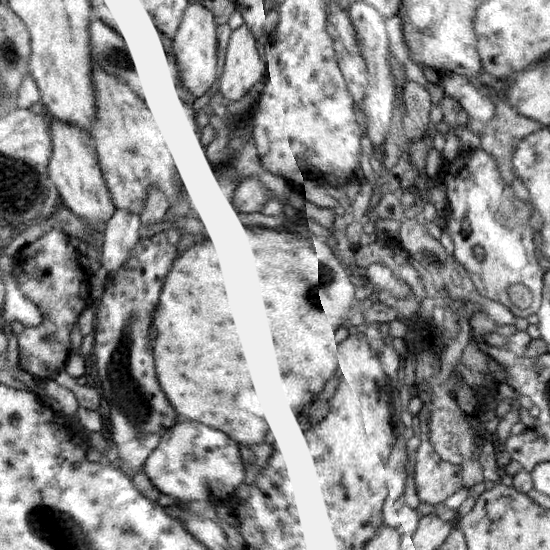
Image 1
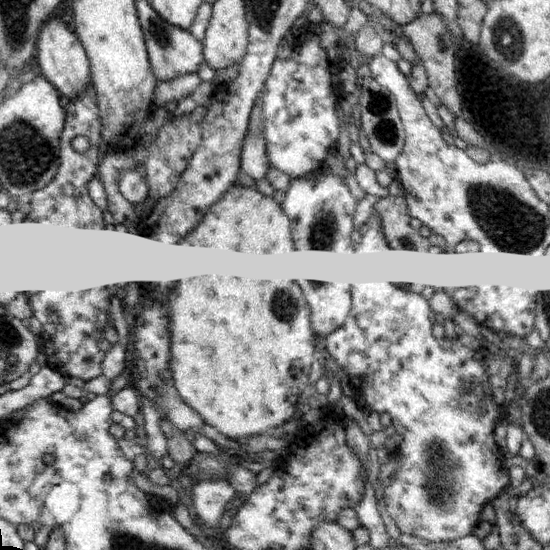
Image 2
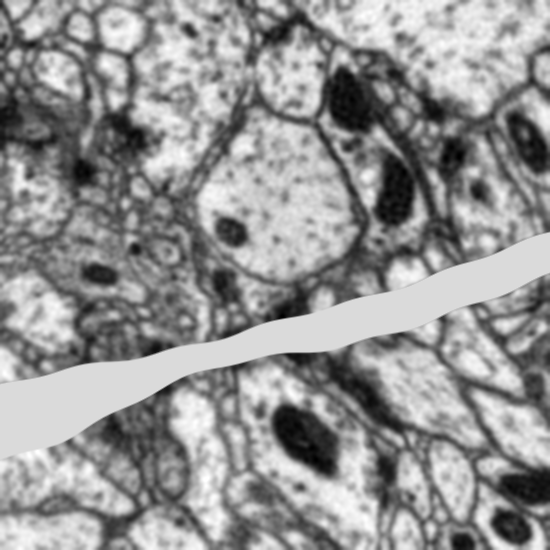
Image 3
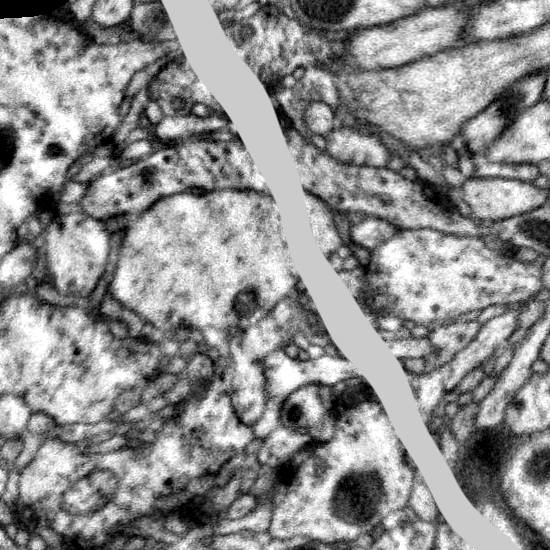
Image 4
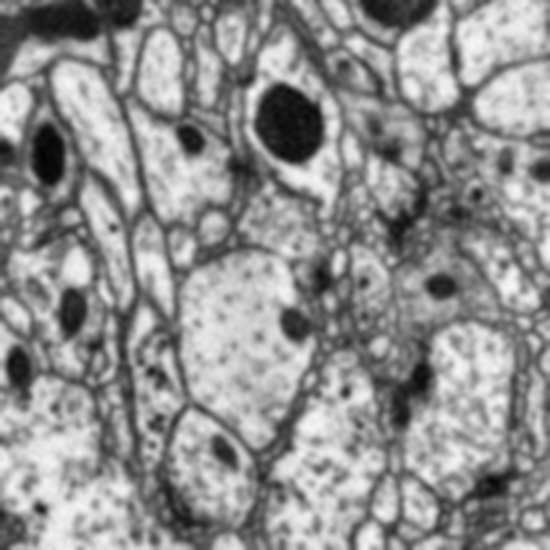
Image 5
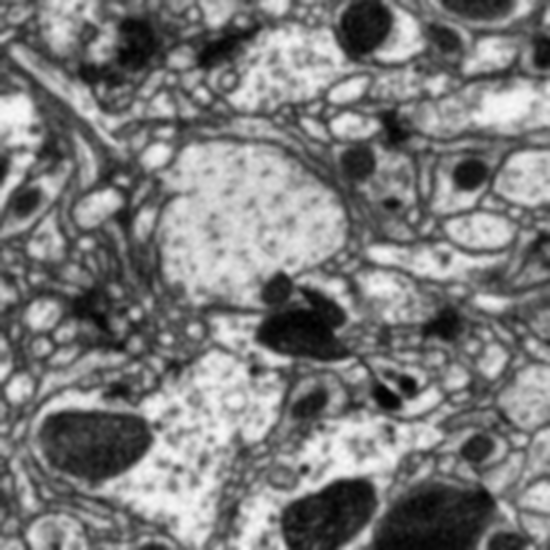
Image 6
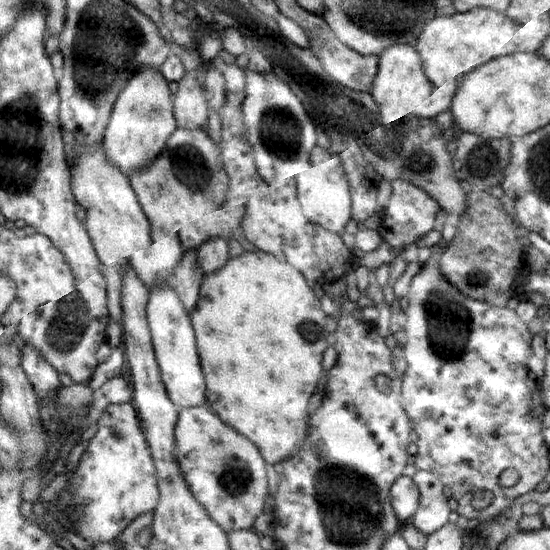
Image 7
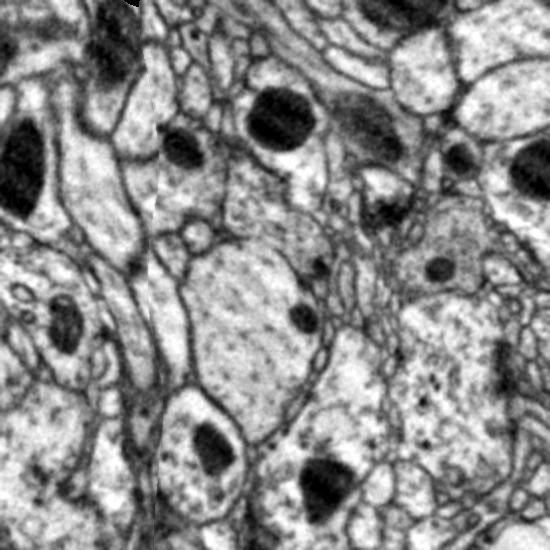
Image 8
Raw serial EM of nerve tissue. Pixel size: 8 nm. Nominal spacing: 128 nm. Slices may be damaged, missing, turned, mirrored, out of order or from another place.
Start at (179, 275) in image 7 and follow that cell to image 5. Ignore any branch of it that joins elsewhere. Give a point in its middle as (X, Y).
(183, 243)

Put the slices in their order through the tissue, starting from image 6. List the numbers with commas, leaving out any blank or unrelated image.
6, 2, 4, 1, 3, 5, 8, 7

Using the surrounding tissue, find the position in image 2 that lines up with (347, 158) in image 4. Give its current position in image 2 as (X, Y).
(177, 175)

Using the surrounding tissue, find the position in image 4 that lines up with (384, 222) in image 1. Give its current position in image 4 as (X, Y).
(307, 366)

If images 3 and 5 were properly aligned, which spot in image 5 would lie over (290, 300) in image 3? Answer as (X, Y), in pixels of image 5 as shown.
(259, 222)

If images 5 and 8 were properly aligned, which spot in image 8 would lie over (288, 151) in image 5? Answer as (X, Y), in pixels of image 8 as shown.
(277, 145)

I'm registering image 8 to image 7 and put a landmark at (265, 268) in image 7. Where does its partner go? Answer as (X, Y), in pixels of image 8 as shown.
(252, 260)

